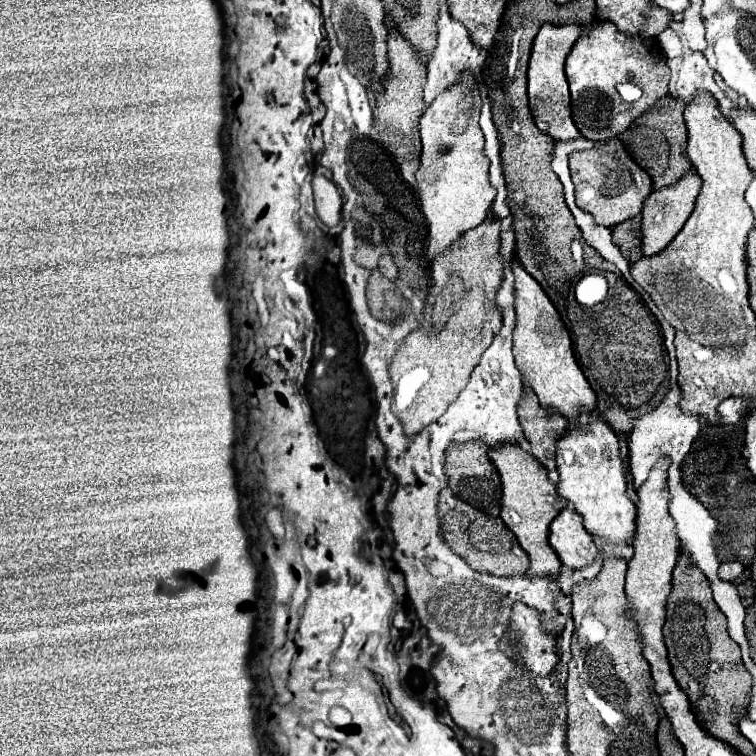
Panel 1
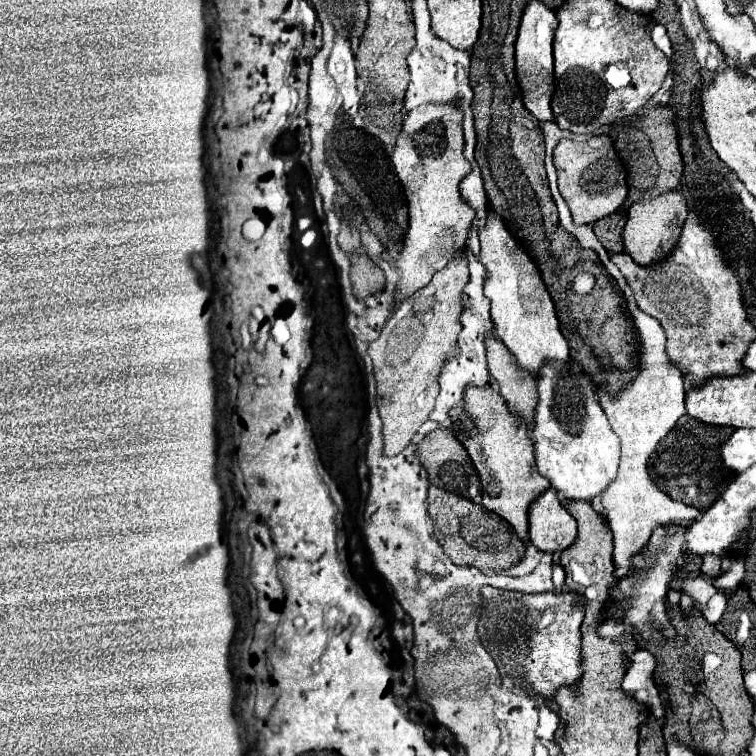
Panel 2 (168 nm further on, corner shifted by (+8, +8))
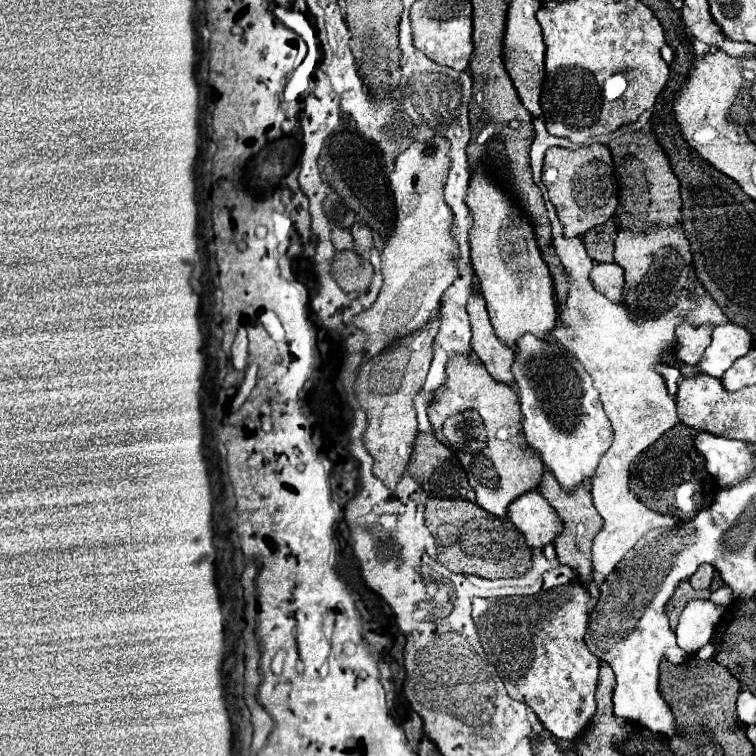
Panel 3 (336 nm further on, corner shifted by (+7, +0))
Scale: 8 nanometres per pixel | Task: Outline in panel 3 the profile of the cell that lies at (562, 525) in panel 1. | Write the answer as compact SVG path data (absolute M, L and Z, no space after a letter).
M530 491L512 503L510 521L524 533L530 549L538 549L538 543L544 549L562 531L562 519L538 491Z

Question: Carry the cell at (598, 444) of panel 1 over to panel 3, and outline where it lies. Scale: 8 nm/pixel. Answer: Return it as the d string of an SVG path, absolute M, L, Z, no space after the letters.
M524 335L520 343L514 349L516 353L516 363L514 363L514 377L518 385L518 397L522 405L522 415L524 415L524 433L530 449L536 451L536 455L542 459L544 467L552 471L556 481L564 491L574 491L582 483L592 481L592 477L598 471L600 459L608 451L612 443L612 427L610 419L606 417L602 403L598 399L598 391L592 387L590 375L584 371L582 363L566 349L562 349L558 343L552 339L536 339L532 335Z

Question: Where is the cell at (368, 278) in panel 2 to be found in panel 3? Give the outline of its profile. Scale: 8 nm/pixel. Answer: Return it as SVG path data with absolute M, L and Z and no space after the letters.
M338 251L332 261L332 275L340 283L340 289L346 293L364 291L370 287L374 269L370 261L360 257L354 251Z

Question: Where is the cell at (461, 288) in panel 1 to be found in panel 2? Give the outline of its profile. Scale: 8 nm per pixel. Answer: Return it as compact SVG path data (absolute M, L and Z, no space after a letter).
M459 253L445 269L433 275L427 287L397 305L379 339L375 339L367 349L373 361L377 407L383 421L383 455L387 457L401 453L411 443L417 429L429 419L429 413L435 407L439 371L457 349L457 335L461 331L459 313L463 309L461 291L467 281L467 257L465 253Z

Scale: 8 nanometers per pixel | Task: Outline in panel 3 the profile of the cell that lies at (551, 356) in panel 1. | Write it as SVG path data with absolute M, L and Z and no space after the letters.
M472 173L466 203L474 215L470 235L472 269L478 277L478 287L486 299L486 309L498 339L516 349L518 339L526 333L546 339L556 329L556 301L550 271L536 247L532 227L522 219L520 211L504 199L504 193L484 175Z

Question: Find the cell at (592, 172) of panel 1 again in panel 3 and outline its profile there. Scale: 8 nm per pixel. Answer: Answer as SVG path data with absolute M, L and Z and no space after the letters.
M594 143L574 151L550 147L546 151L542 179L564 225L564 237L580 237L592 227L604 225L618 207L618 183L614 177L612 155L606 145Z

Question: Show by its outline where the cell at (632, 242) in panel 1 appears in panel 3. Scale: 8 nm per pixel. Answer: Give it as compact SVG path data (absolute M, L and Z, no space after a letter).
M610 219L608 223L586 231L582 241L586 245L588 255L594 261L610 263L610 261L614 261L612 253L614 253L614 239L616 239L616 235L618 235L618 225L616 225L614 219Z

